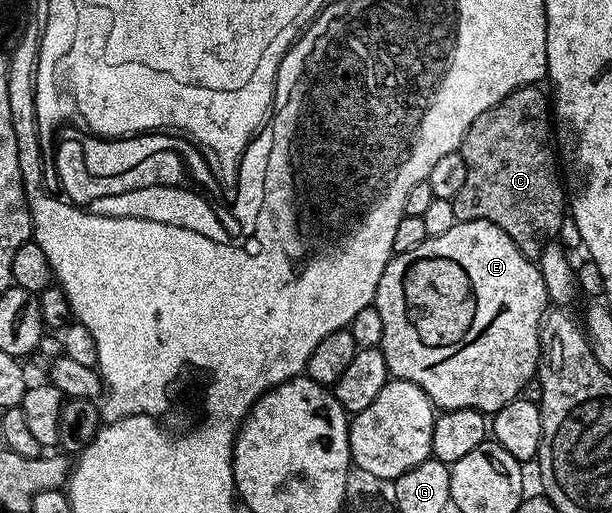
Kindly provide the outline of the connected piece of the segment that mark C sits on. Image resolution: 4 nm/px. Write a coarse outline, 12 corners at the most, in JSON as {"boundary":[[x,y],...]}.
{"boundary":[[520,87],[469,127],[458,223],[528,259],[567,223],[551,99]]}

